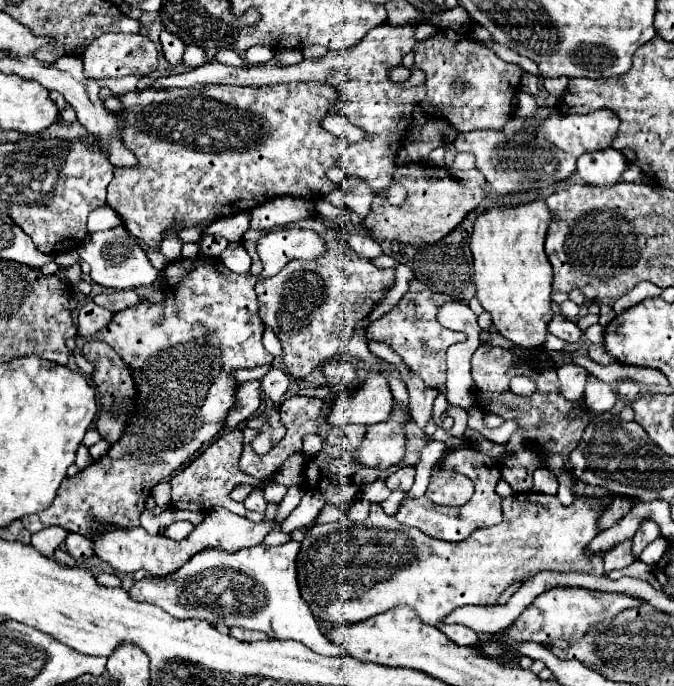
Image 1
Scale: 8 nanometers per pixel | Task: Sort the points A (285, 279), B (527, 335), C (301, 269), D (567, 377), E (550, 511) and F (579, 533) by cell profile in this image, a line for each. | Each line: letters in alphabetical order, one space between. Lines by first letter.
A C
B
D
E F

